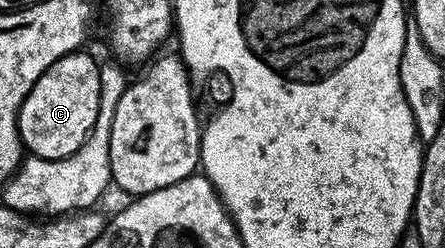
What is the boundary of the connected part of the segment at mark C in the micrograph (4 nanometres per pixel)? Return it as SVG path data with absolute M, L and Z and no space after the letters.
M73 52L59 58L42 72L26 100L22 100L16 127L21 147L33 158L58 160L78 152L98 120L101 63L84 53Z

